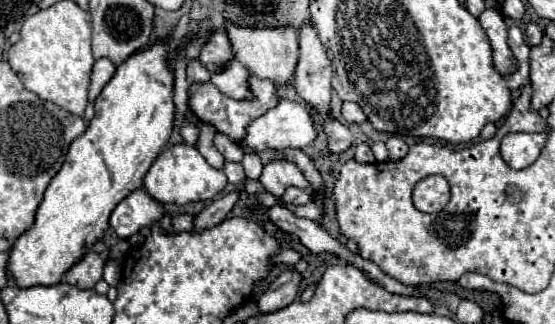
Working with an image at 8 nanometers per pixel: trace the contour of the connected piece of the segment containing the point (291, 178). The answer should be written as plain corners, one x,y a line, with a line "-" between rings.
276,158
270,164
266,164
262,170
260,182
270,194
274,194
278,198
284,194
284,190
288,186
296,186
296,188
302,188
304,192
308,192
312,200
316,200
316,190
312,188
312,184
304,178
300,168
286,158

